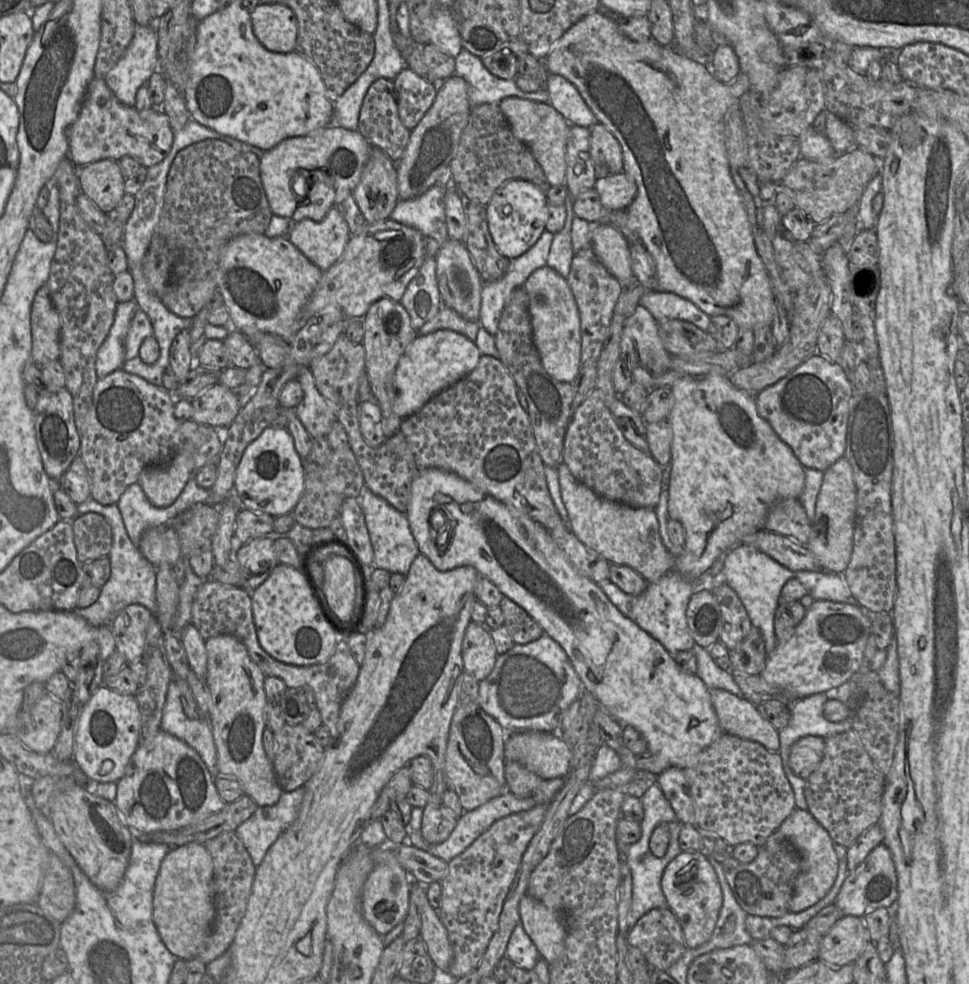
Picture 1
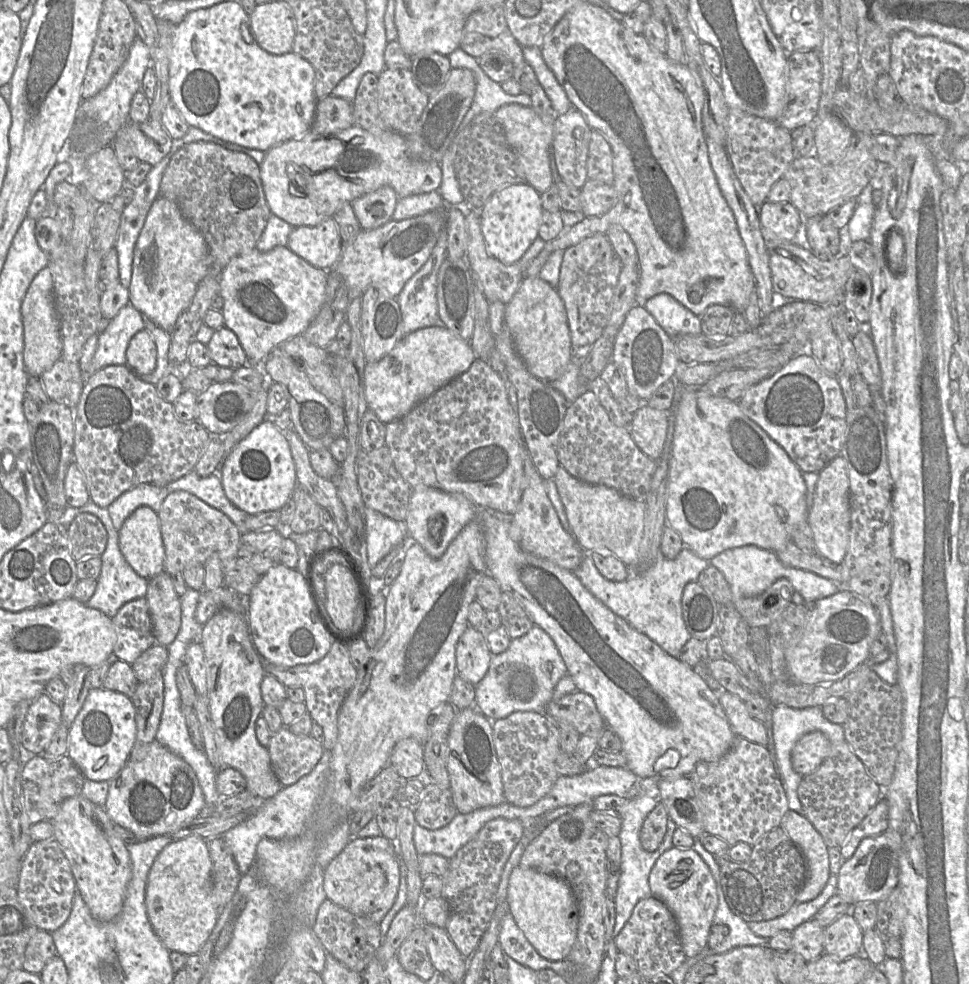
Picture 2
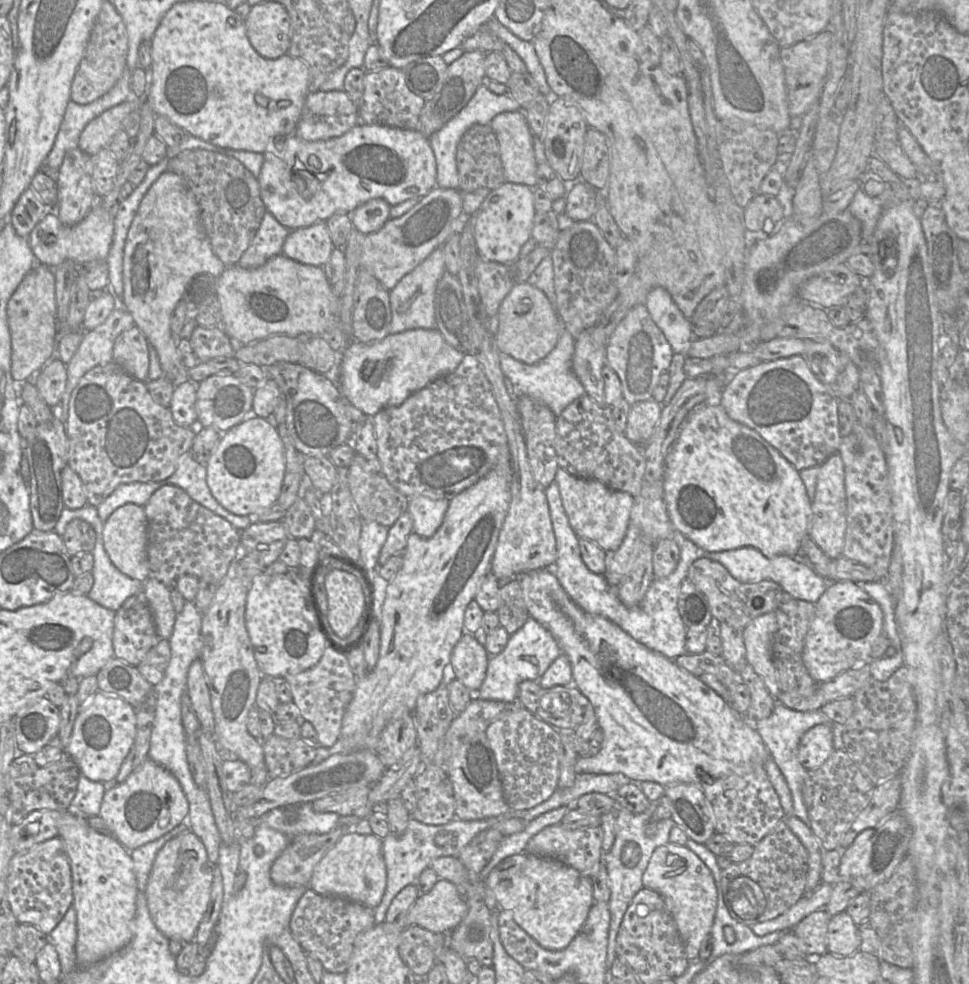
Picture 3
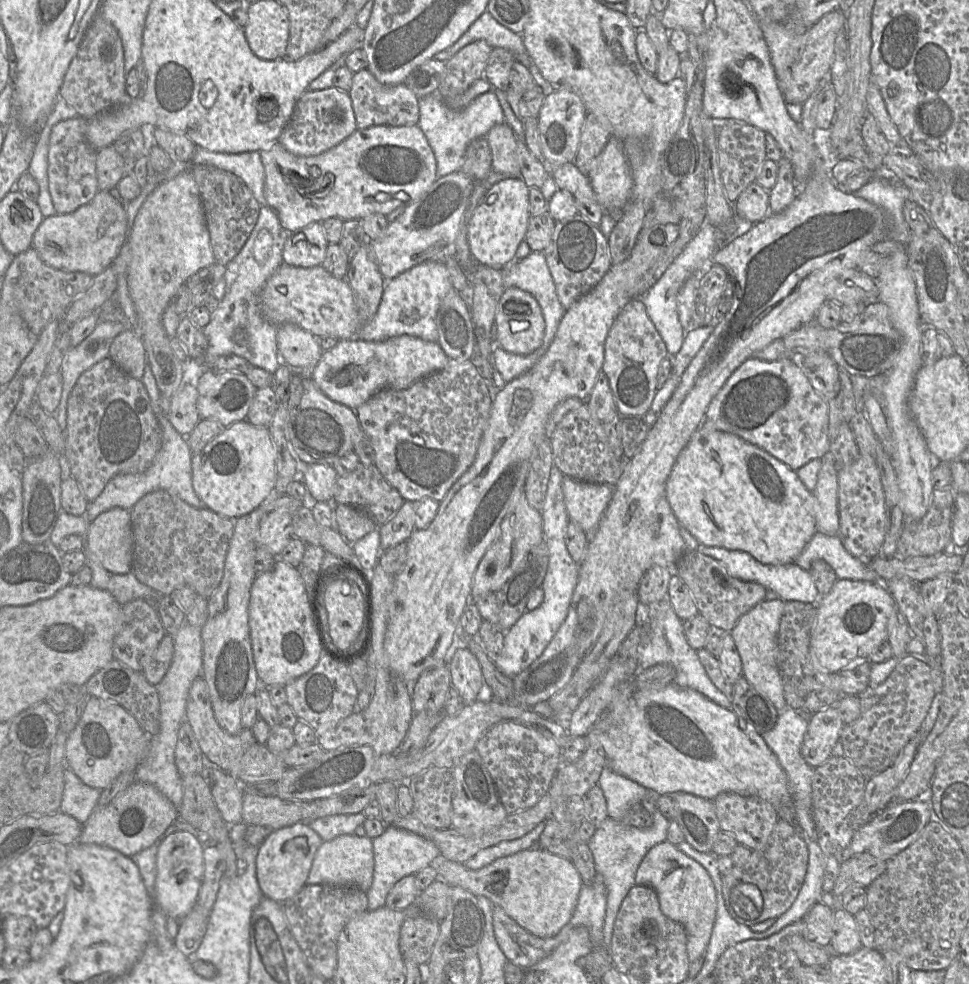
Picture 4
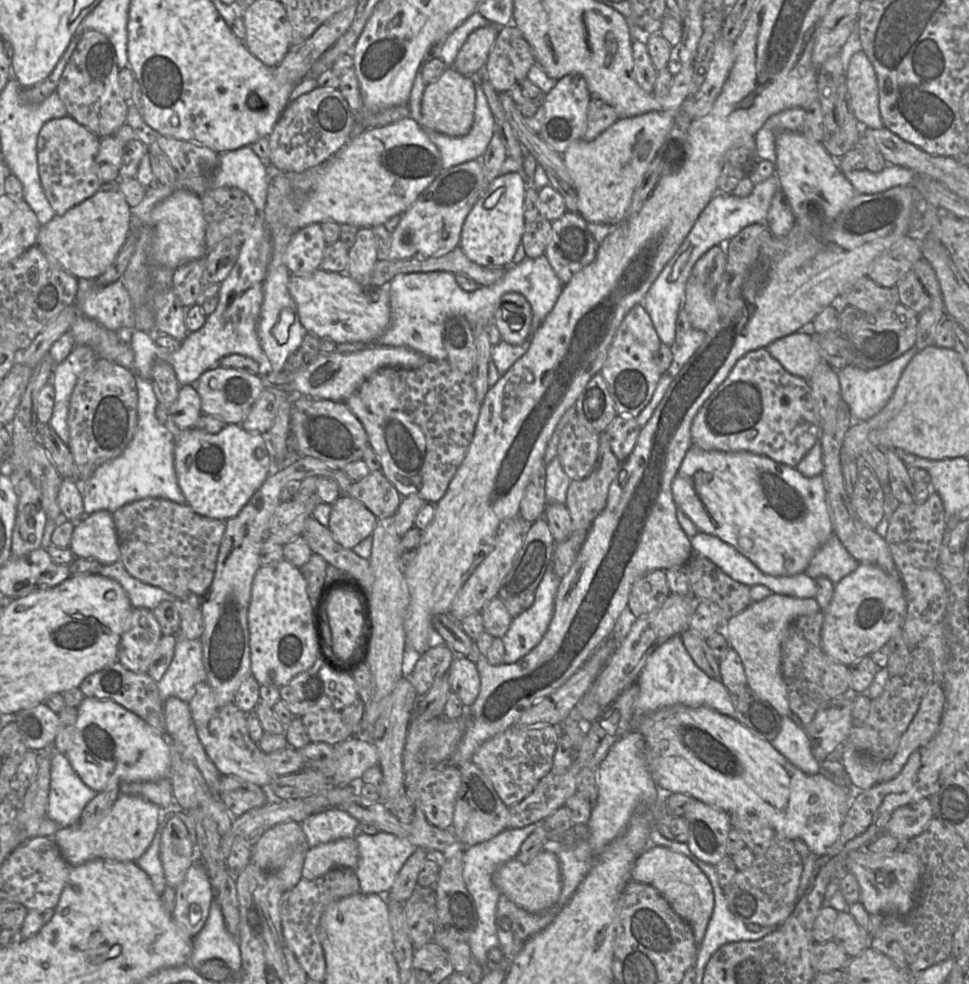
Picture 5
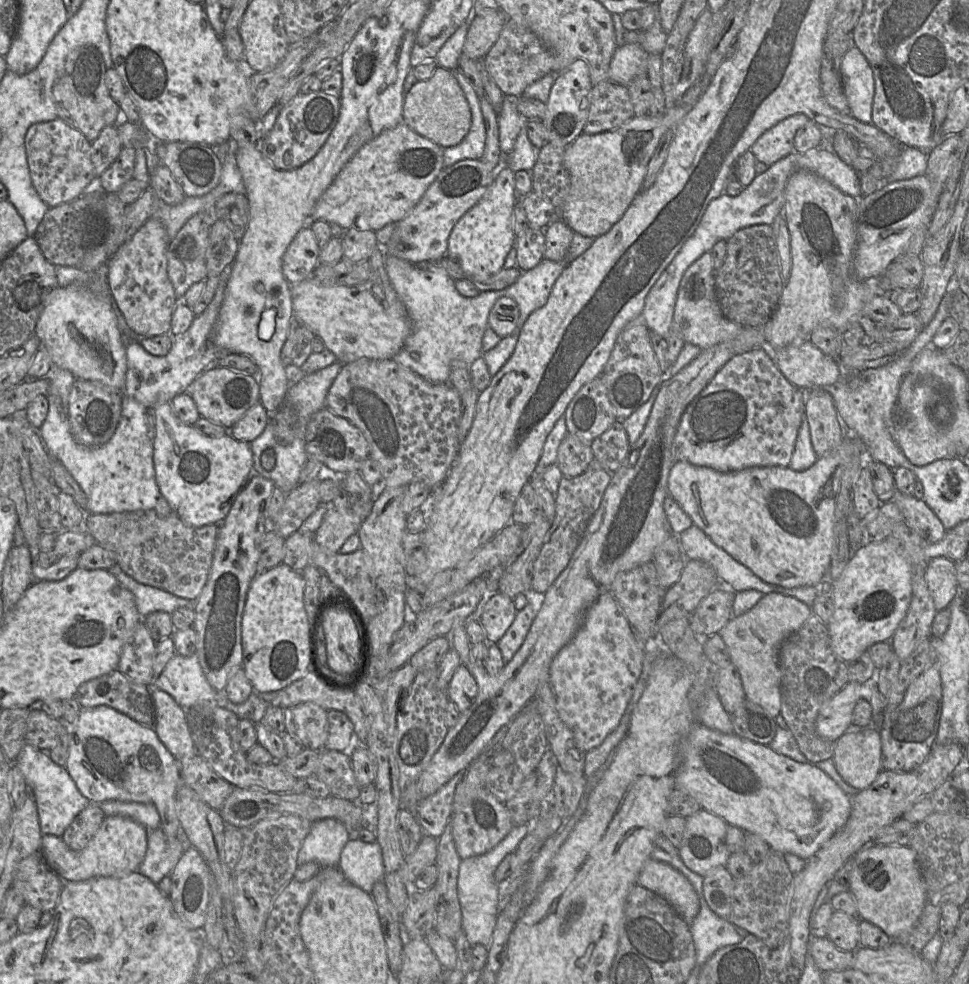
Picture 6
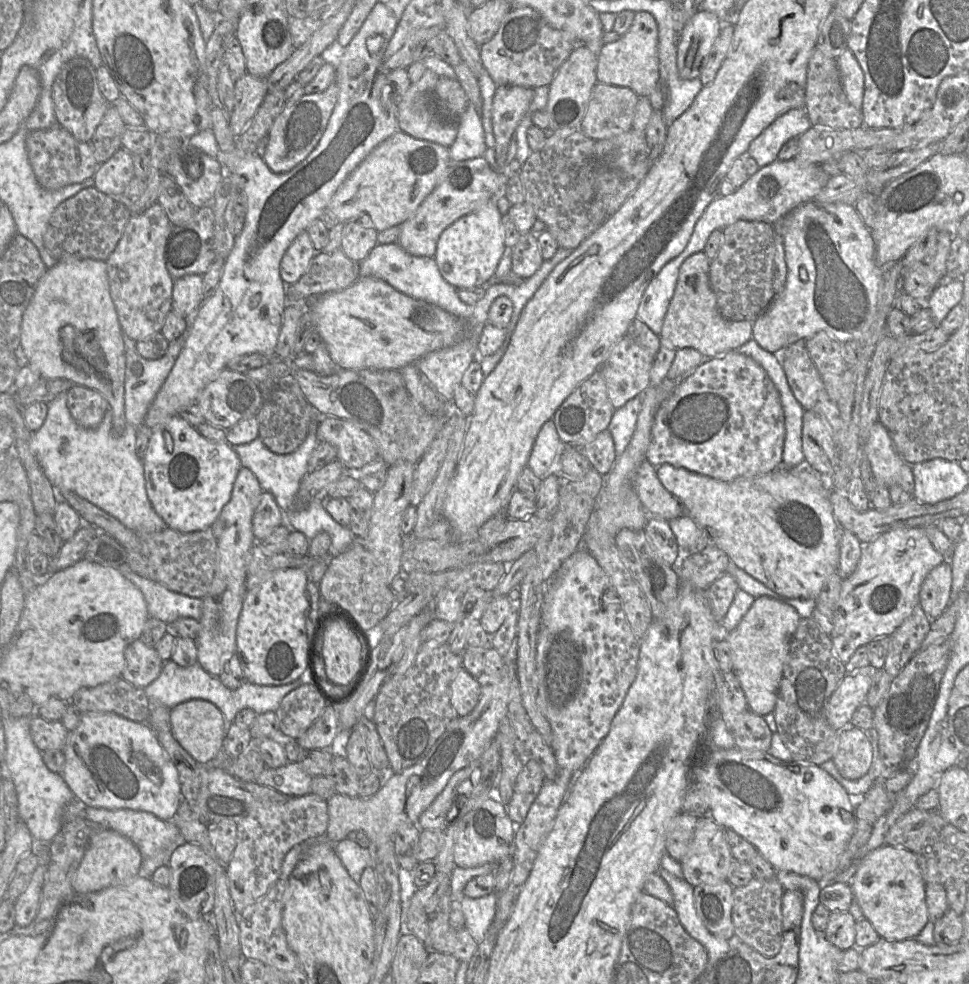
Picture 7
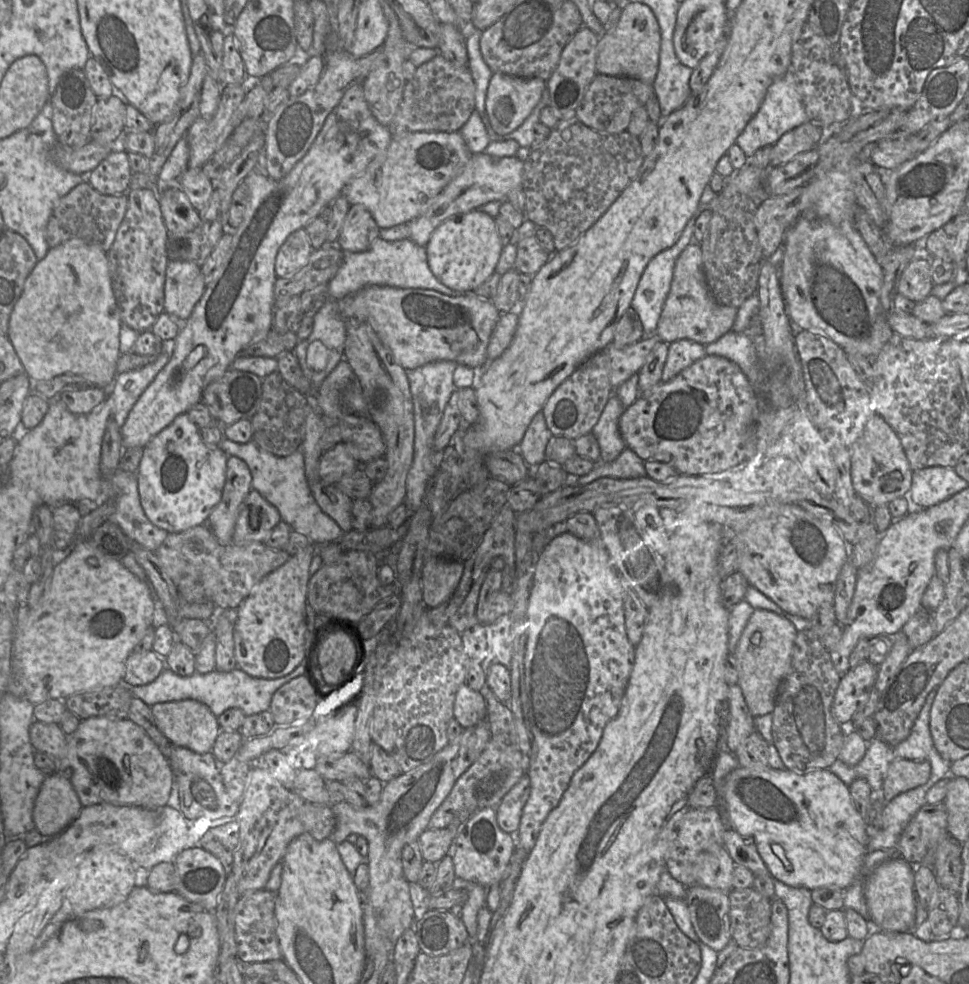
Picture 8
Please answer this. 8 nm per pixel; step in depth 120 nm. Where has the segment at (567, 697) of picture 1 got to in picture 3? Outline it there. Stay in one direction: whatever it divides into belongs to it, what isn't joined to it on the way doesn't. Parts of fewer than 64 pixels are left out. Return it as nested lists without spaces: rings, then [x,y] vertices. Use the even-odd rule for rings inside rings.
[[[529,617],[520,629],[509,636],[505,649],[490,657],[486,678],[473,698],[518,703],[519,684],[525,680],[538,681],[561,653],[554,636],[534,618]]]

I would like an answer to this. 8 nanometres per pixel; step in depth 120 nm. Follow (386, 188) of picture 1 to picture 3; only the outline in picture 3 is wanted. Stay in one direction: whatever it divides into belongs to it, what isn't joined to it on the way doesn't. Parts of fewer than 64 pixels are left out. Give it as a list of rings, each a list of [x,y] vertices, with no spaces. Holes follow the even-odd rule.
[[[381,198],[371,199],[351,212],[353,227],[364,235],[374,233],[390,219],[391,206]]]

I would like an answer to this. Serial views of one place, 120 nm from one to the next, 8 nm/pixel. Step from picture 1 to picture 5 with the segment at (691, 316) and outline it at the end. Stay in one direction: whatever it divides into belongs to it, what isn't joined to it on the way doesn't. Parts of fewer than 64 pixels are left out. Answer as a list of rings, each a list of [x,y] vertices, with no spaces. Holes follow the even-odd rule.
[[[775,174],[766,180],[757,180],[751,194],[747,197],[738,198],[733,194],[716,194],[702,211],[681,246],[649,288],[642,302],[663,344],[671,347],[675,342],[676,320],[684,305],[686,283],[696,262],[712,247],[724,246],[744,228],[764,223],[772,198],[779,188],[779,181]]]

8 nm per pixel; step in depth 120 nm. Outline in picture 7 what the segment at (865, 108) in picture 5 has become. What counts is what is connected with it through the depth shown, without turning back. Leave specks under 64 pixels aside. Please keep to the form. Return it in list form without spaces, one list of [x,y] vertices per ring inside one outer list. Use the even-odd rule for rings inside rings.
[[[846,48],[836,60],[848,101],[861,110],[864,97],[863,70],[849,48]]]

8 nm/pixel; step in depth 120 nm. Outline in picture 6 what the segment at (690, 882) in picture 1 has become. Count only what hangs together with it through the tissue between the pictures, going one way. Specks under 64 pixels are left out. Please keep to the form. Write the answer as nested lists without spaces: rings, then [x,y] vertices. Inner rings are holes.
[[[649,858],[637,884],[667,900],[690,926],[700,910],[700,900],[689,880],[672,866]]]

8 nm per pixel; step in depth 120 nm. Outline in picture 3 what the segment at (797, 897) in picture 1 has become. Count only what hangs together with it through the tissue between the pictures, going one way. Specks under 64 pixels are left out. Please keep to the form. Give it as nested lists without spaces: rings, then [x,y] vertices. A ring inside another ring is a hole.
[[[795,815],[785,816],[787,826],[798,837],[808,853],[808,873],[805,895],[813,892],[822,882],[822,847],[819,840],[806,825]]]

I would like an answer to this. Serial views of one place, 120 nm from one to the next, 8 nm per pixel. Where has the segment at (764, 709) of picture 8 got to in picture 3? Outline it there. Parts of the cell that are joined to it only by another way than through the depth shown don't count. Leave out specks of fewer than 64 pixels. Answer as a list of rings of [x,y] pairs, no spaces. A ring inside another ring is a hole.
[[[775,611],[756,617],[742,629],[746,661],[761,677],[770,695],[774,698],[781,693],[772,656],[776,629]]]

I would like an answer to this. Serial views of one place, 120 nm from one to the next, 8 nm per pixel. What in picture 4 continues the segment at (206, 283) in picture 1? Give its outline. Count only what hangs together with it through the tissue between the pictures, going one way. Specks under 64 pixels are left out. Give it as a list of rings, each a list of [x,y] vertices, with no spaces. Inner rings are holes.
[[[198,164],[192,168],[191,174],[199,188],[215,260],[227,266],[249,239],[257,223],[261,205],[245,182],[231,172]]]

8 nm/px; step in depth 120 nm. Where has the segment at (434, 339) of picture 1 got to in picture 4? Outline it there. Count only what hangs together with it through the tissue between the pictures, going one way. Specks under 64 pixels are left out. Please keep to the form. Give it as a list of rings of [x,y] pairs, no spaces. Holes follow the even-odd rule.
[[[401,335],[379,342],[350,338],[324,351],[313,368],[312,379],[331,400],[357,409],[376,392],[386,389],[406,389],[418,380],[446,367],[449,358],[438,342]]]

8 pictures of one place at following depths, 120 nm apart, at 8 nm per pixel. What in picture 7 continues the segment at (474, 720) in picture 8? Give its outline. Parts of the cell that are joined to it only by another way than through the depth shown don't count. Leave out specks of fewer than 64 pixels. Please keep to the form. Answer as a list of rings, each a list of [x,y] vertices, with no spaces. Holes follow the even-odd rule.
[[[463,667],[450,684],[450,705],[460,717],[468,715],[477,705],[481,694],[481,684]]]

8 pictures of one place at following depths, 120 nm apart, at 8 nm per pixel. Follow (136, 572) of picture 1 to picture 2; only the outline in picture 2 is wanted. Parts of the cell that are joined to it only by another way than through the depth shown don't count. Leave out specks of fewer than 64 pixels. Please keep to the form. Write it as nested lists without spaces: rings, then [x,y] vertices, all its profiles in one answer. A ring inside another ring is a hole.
[[[91,500],[82,507],[67,506],[63,515],[59,519],[59,523],[68,527],[74,518],[81,513],[90,513],[100,519],[106,528],[108,534],[108,542],[105,551],[101,555],[102,569],[97,587],[91,599],[86,603],[87,606],[97,609],[104,613],[109,618],[114,618],[120,608],[126,603],[145,598],[148,589],[148,580],[138,575],[135,570],[129,565],[119,548],[118,532],[116,530],[107,508],[101,508]]]

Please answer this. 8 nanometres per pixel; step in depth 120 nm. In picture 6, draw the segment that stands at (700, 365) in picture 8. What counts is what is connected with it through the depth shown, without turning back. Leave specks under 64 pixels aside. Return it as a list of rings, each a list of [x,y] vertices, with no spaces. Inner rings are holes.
[[[762,348],[733,356],[689,403],[681,416],[674,439],[675,458],[720,472],[750,467],[787,467],[805,413],[806,392],[788,381],[773,360],[774,348]]]

